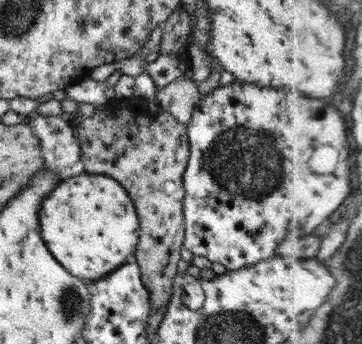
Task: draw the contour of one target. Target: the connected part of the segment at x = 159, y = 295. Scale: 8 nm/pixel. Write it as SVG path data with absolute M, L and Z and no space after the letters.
M124 101L113 106L108 105L96 110L93 116L82 117L77 124L77 140L80 148L80 161L85 173L100 174L117 181L129 195L133 203L139 225L139 236L132 258L138 265L141 282L147 289L150 300L150 312L155 312L167 304L172 294L173 277L177 275L177 261L180 259L179 249L184 237L182 219L182 198L184 195L182 174L188 159L188 140L186 126L176 120L168 112L163 111L154 101L147 101L145 108L135 108L141 104Z

